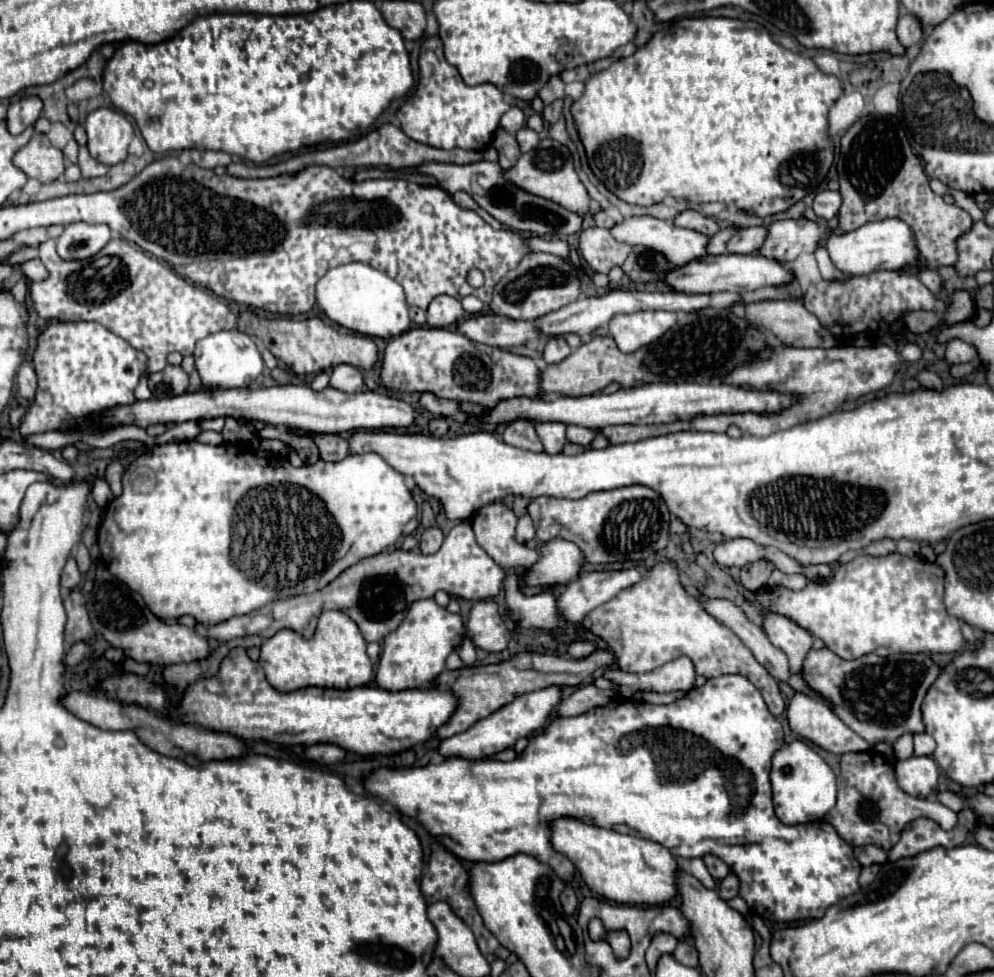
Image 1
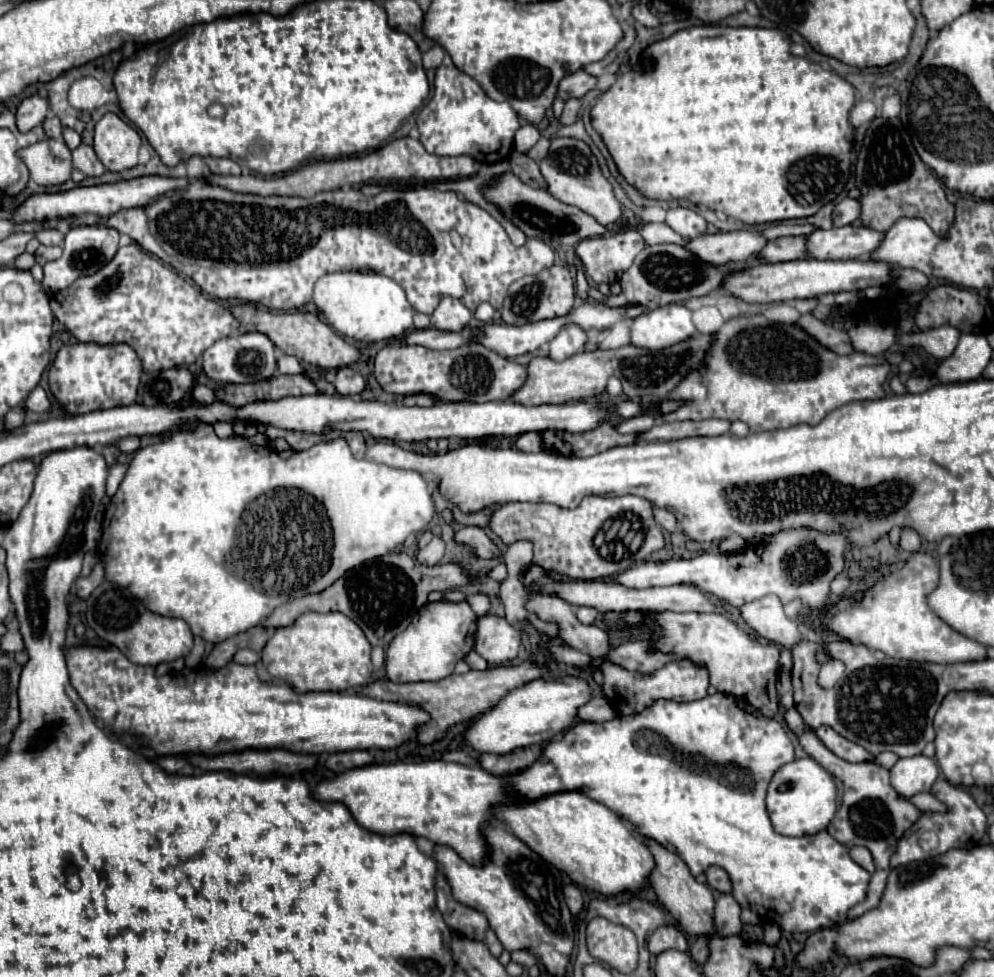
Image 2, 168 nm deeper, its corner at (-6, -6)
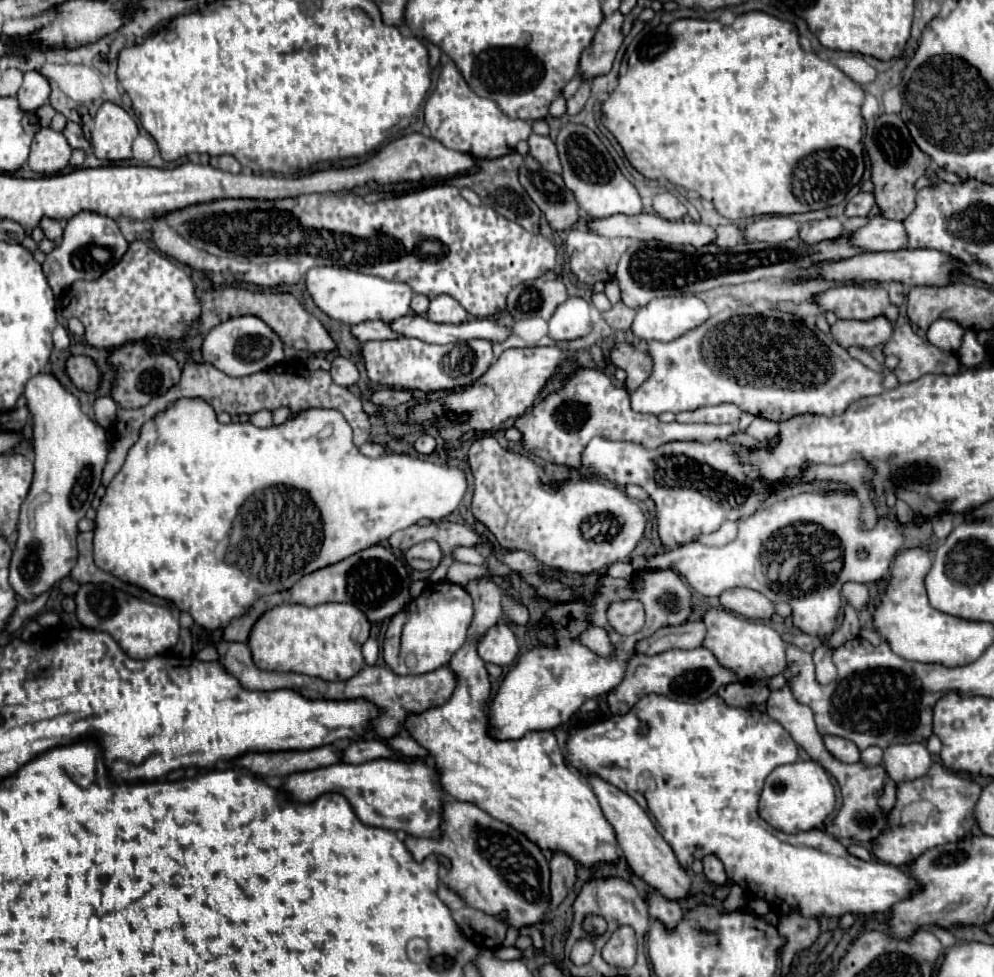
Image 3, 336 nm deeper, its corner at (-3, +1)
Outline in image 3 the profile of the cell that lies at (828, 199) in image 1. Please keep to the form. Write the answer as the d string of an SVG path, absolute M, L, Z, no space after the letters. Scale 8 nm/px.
M859 193L847 203L847 217L865 217L875 207L873 193Z

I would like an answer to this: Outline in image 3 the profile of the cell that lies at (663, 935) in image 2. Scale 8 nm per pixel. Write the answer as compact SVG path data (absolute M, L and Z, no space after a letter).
M655 889L645 897L645 901L649 905L649 915L653 919L659 919L667 927L675 927L679 923L679 919L683 917L683 911L681 911L679 901L667 899L659 891L655 891Z

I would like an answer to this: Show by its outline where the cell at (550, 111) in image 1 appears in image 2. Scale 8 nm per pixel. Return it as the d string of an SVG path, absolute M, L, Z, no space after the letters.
M576 98L568 100L566 106L564 106L564 112L562 112L562 116L560 116L560 124L564 124L564 126L566 126L566 124L572 124L572 122L576 120L578 110L580 110L580 100L576 100Z

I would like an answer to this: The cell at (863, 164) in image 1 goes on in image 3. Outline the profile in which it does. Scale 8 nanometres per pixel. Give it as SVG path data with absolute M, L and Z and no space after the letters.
M881 115L875 123L873 141L875 143L867 151L873 169L871 179L875 183L875 201L887 219L905 221L915 209L917 191L913 189L913 185L921 175L925 175L925 169L931 163L931 159L913 143L909 129L899 115Z

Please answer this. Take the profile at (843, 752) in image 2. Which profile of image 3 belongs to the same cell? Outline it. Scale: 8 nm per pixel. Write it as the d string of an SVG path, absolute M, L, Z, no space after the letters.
M827 735L823 739L823 743L825 743L825 749L841 763L857 763L859 761L859 749L855 747L855 743L847 741L843 737L833 737L833 735Z

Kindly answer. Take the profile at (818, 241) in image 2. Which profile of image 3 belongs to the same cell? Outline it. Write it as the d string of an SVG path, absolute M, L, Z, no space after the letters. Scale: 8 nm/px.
M879 215L859 231L851 233L851 243L865 251L899 251L907 247L909 239L901 221L891 221Z

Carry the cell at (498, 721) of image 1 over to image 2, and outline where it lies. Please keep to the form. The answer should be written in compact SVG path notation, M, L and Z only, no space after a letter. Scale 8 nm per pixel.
M552 676L528 682L522 688L512 690L490 712L476 718L464 734L464 742L478 754L508 754L514 748L530 744L544 744L556 734L564 732L576 718L576 710L590 700L590 686L576 676Z

